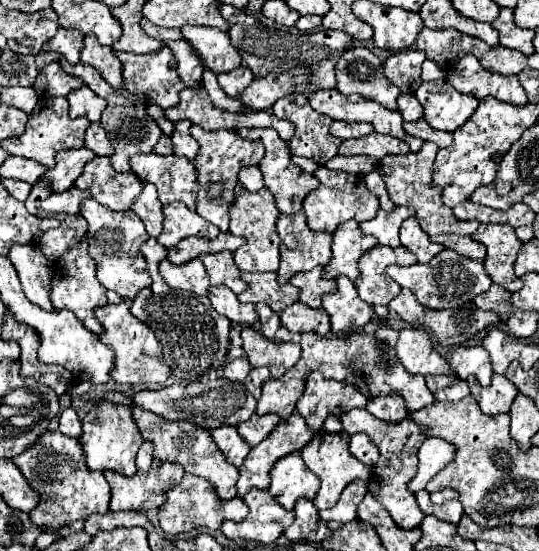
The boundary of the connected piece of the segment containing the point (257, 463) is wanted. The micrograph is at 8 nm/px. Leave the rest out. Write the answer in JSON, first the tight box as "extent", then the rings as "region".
{"extent":[236,413,318,497],"region":[[[292,413],[288,419],[284,419],[274,431],[272,435],[268,435],[268,439],[264,439],[260,445],[256,445],[256,449],[250,449],[244,465],[240,467],[240,479],[236,483],[238,489],[238,497],[244,497],[250,489],[266,489],[270,485],[270,469],[274,467],[274,463],[298,449],[302,449],[306,443],[310,443],[310,439],[314,439],[318,431],[312,431],[306,423],[304,417],[300,417],[298,413]]]}

